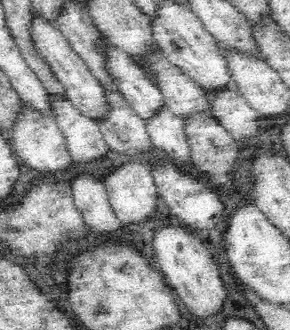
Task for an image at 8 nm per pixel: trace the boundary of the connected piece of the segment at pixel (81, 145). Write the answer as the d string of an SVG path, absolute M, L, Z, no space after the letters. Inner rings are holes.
M54 99L57 125L68 142L70 156L76 165L90 165L113 153L104 139L103 131L86 117L69 101Z

